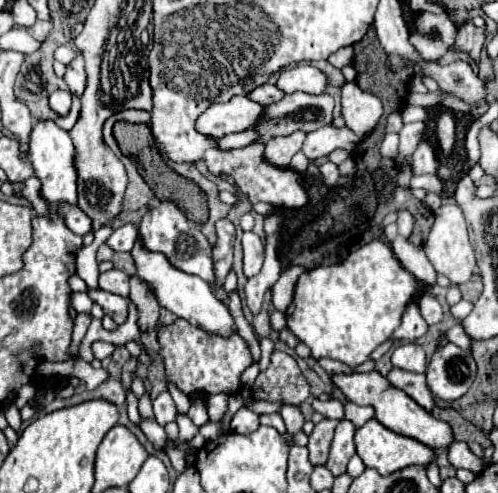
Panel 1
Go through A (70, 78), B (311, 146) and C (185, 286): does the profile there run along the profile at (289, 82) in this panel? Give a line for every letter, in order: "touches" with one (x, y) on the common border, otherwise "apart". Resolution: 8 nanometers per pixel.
A: apart
B: apart
C: apart

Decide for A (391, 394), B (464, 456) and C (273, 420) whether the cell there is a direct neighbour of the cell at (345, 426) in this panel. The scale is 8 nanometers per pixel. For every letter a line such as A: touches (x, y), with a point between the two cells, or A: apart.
A: apart
B: apart
C: apart

